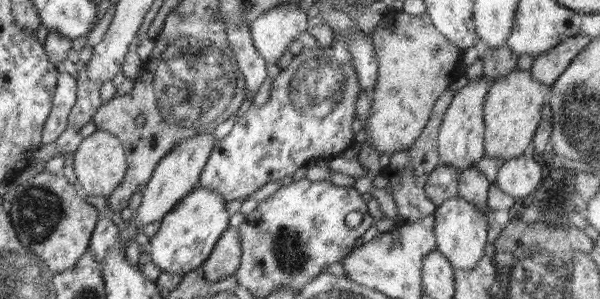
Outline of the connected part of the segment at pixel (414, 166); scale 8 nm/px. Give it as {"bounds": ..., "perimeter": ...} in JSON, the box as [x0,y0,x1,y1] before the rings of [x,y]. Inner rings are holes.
{"bounds":[383,89,454,223],"perimeter":[[[451,89],[446,90],[435,101],[433,110],[428,118],[425,128],[417,137],[417,140],[408,148],[401,149],[399,152],[393,151],[389,160],[389,164],[383,169],[383,175],[389,179],[389,187],[391,186],[391,194],[398,208],[398,218],[403,218],[407,223],[425,218],[434,214],[436,204],[433,204],[424,191],[425,184],[429,179],[429,173],[439,164],[441,164],[438,153],[438,134],[440,125],[447,107],[451,104],[454,92]]]}

